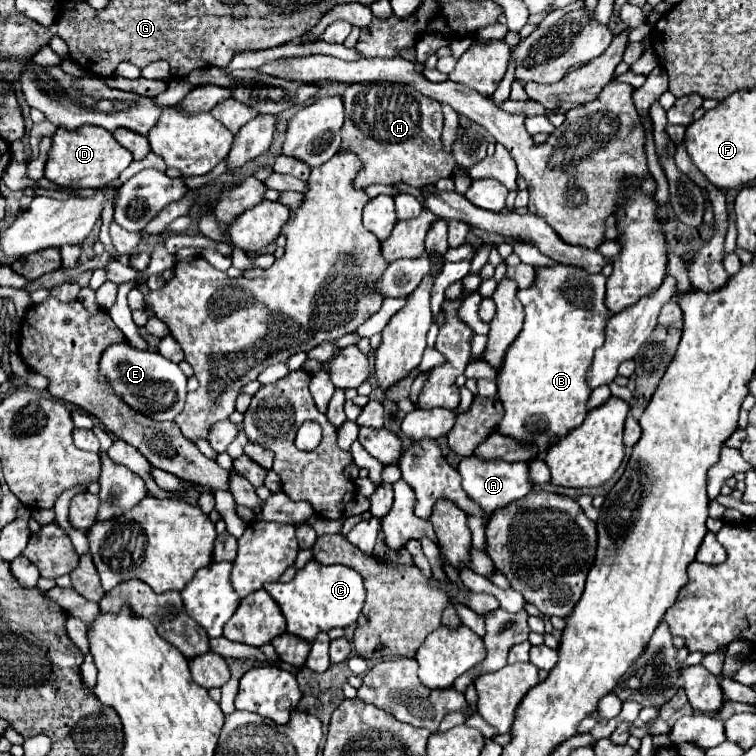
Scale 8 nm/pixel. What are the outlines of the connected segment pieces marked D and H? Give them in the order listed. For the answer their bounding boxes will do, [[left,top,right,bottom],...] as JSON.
[[44,126,132,190],[338,82,454,188]]

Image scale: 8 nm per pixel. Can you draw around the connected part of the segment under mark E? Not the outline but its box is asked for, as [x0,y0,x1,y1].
[98,340,186,420]

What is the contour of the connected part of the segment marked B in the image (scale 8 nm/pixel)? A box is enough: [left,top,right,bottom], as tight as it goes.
[496,264,610,458]

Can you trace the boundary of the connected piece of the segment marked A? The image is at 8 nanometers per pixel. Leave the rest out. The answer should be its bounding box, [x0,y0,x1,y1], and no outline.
[458,458,536,516]

